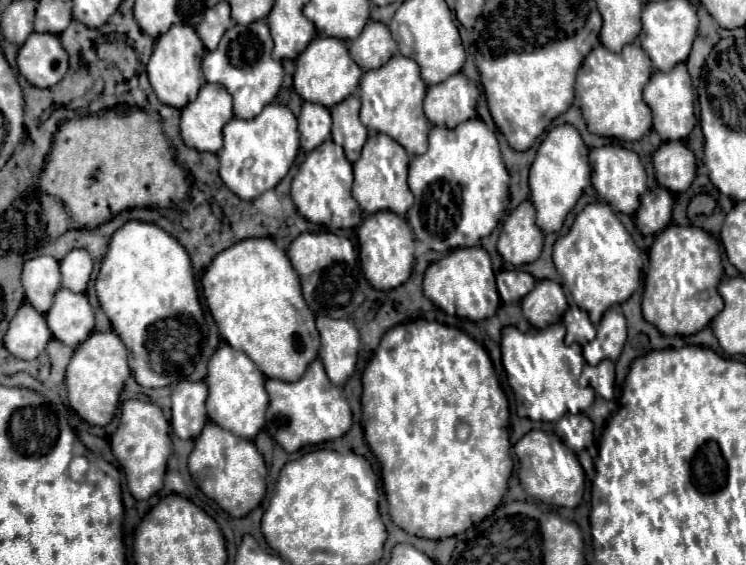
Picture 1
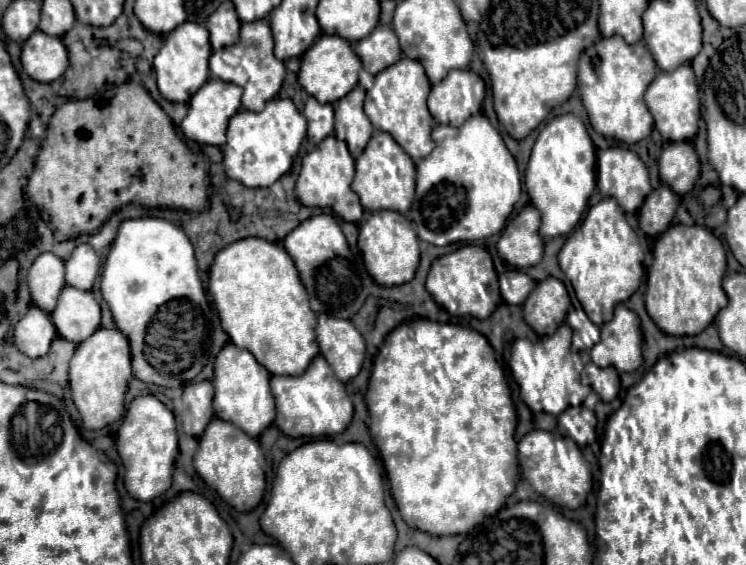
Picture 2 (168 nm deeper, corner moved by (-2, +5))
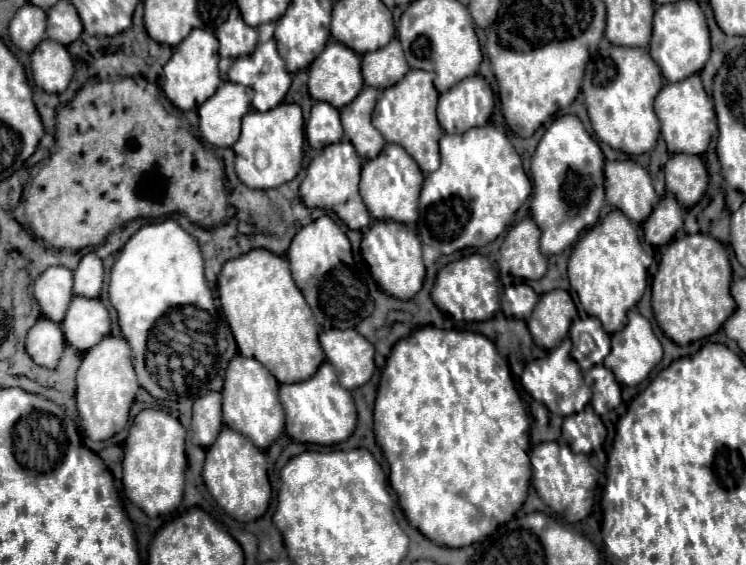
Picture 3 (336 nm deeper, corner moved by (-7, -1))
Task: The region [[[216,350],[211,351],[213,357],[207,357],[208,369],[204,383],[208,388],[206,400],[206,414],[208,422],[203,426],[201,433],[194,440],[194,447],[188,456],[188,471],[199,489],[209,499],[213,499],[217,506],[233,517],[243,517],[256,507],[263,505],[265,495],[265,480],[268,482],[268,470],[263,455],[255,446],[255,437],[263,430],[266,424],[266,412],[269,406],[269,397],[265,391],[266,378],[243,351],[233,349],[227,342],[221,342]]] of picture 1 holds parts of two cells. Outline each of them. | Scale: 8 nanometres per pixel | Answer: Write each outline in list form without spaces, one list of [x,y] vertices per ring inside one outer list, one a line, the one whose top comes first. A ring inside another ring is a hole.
[[[224,341],[218,346],[210,353],[213,357],[207,357],[208,369],[204,379],[208,388],[205,403],[208,420],[217,423],[226,431],[232,431],[233,435],[255,440],[266,424],[266,412],[269,406],[268,393],[265,391],[265,375],[243,351],[233,349]]]
[[[208,420],[195,438],[193,450],[188,457],[188,471],[193,481],[205,496],[213,499],[232,518],[241,518],[263,505],[261,499],[265,495],[268,470],[254,440],[233,435],[232,431],[226,431]]]

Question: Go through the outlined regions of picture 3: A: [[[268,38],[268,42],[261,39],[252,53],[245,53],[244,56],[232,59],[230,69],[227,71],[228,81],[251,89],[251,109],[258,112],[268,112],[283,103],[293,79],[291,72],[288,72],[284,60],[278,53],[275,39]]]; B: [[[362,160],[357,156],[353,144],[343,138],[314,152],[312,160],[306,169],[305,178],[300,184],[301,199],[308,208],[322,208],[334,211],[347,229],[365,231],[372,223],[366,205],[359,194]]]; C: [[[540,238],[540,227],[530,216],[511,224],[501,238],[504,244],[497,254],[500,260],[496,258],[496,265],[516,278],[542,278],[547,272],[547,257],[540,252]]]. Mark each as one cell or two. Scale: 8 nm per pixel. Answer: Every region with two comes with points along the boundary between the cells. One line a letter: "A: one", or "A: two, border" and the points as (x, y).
A: one
B: one
C: one

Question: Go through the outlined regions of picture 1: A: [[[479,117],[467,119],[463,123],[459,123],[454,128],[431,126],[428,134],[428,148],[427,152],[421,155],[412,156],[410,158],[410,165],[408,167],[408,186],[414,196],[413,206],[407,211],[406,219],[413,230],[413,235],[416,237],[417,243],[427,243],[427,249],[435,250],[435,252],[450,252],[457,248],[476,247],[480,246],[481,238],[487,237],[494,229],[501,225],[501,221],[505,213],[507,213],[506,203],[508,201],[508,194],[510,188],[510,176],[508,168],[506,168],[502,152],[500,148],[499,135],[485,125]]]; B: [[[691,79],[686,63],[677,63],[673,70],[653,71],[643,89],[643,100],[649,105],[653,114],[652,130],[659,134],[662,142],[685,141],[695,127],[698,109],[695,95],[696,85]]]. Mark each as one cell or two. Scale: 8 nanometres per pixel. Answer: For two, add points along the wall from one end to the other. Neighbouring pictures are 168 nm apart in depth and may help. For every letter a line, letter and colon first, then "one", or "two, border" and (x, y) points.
A: one
B: one

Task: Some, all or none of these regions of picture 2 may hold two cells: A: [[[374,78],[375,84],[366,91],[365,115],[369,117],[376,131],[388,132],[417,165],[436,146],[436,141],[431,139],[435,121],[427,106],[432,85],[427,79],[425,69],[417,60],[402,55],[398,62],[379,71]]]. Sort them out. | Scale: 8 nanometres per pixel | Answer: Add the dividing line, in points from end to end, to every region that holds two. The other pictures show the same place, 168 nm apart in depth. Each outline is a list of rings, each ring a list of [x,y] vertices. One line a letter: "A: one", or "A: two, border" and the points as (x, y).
A: one

